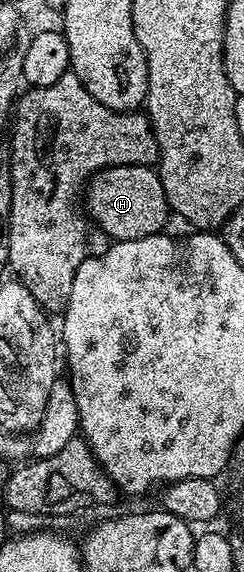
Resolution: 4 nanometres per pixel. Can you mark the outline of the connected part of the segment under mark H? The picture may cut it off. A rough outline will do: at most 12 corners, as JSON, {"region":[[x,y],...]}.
{"region":[[151,166],[90,179],[90,217],[112,240],[142,240],[170,219]]}

